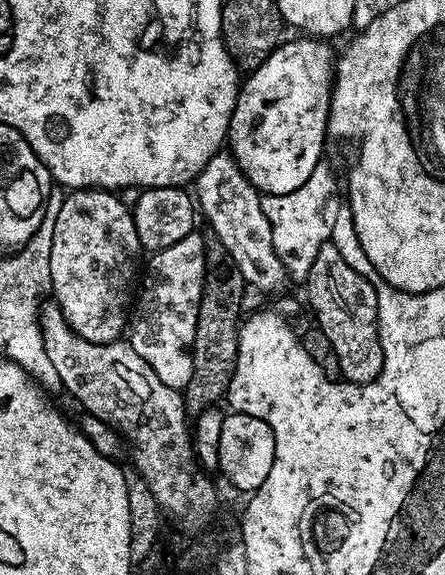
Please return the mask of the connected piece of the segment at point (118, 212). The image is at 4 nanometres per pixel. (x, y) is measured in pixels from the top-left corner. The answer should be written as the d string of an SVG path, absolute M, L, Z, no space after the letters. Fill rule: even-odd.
M102 188L69 191L54 222L50 292L56 295L54 303L62 310L65 322L91 344L109 344L125 335L138 288L142 249L132 217L133 209L116 196L119 195L115 191Z

